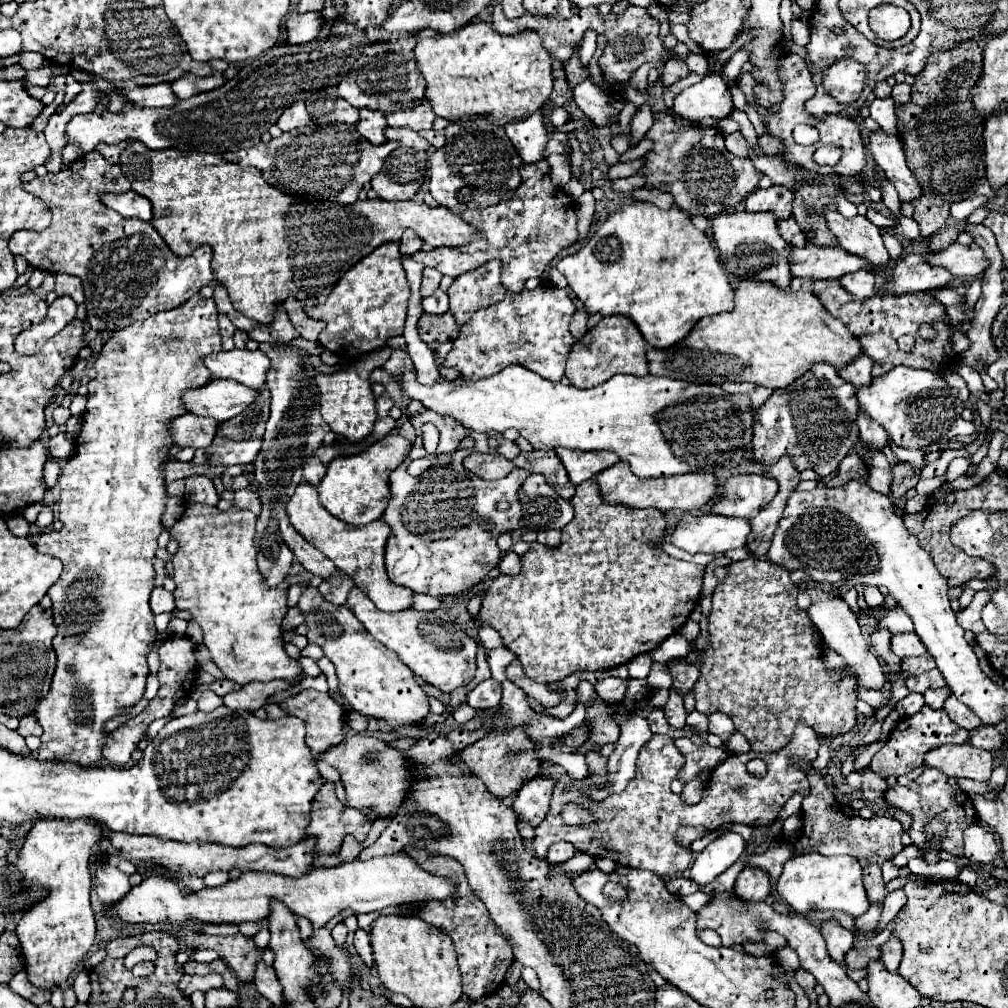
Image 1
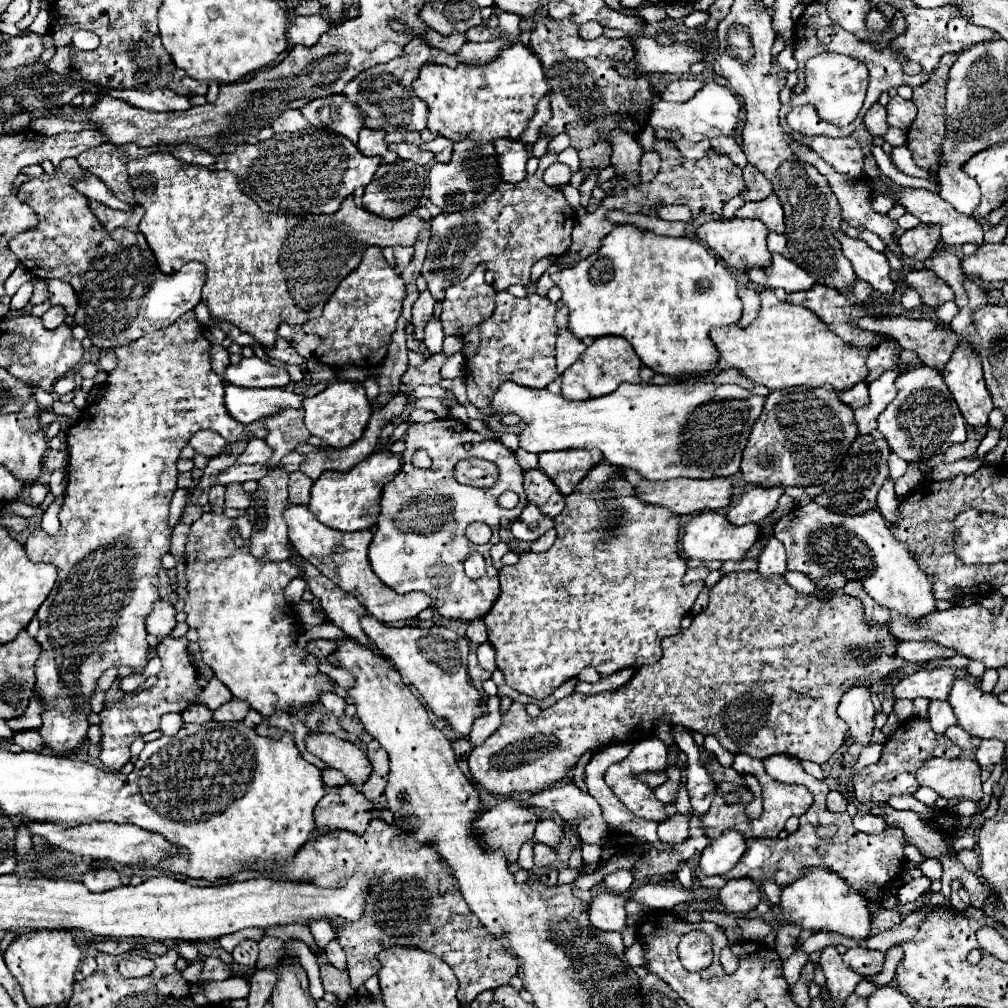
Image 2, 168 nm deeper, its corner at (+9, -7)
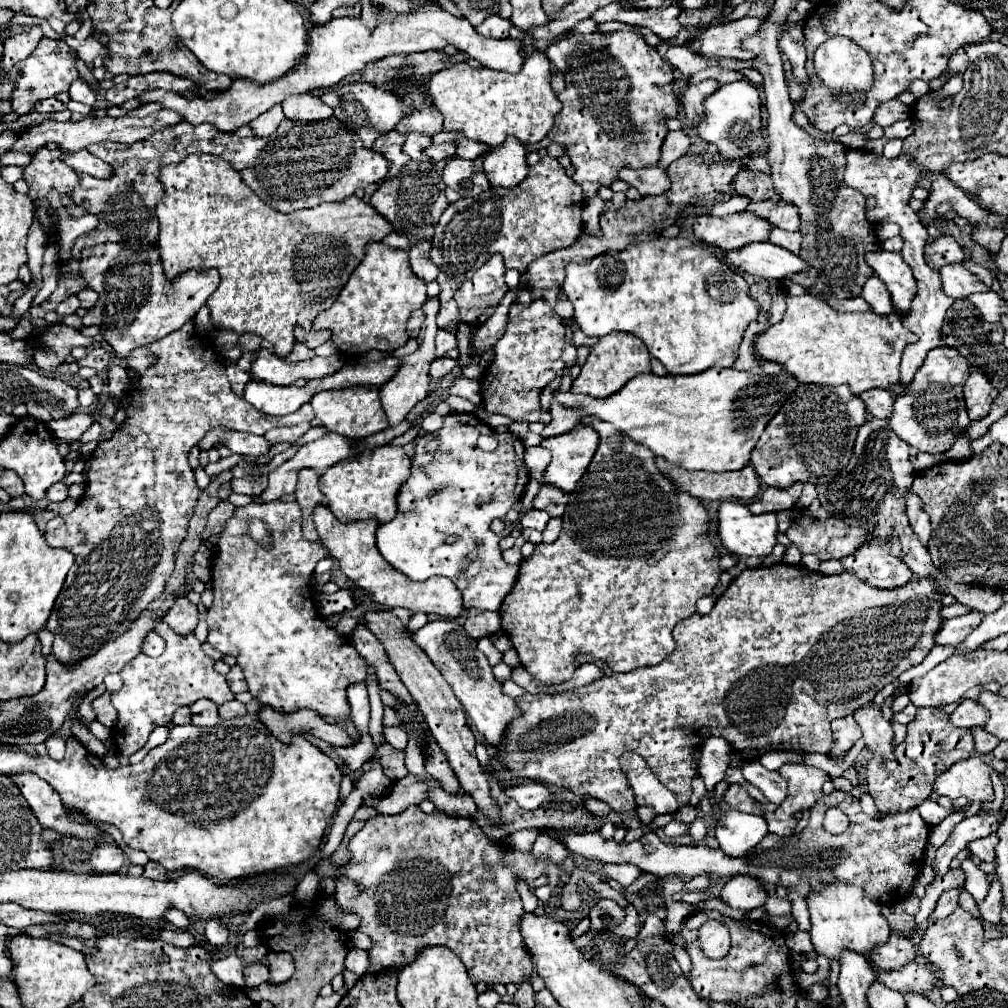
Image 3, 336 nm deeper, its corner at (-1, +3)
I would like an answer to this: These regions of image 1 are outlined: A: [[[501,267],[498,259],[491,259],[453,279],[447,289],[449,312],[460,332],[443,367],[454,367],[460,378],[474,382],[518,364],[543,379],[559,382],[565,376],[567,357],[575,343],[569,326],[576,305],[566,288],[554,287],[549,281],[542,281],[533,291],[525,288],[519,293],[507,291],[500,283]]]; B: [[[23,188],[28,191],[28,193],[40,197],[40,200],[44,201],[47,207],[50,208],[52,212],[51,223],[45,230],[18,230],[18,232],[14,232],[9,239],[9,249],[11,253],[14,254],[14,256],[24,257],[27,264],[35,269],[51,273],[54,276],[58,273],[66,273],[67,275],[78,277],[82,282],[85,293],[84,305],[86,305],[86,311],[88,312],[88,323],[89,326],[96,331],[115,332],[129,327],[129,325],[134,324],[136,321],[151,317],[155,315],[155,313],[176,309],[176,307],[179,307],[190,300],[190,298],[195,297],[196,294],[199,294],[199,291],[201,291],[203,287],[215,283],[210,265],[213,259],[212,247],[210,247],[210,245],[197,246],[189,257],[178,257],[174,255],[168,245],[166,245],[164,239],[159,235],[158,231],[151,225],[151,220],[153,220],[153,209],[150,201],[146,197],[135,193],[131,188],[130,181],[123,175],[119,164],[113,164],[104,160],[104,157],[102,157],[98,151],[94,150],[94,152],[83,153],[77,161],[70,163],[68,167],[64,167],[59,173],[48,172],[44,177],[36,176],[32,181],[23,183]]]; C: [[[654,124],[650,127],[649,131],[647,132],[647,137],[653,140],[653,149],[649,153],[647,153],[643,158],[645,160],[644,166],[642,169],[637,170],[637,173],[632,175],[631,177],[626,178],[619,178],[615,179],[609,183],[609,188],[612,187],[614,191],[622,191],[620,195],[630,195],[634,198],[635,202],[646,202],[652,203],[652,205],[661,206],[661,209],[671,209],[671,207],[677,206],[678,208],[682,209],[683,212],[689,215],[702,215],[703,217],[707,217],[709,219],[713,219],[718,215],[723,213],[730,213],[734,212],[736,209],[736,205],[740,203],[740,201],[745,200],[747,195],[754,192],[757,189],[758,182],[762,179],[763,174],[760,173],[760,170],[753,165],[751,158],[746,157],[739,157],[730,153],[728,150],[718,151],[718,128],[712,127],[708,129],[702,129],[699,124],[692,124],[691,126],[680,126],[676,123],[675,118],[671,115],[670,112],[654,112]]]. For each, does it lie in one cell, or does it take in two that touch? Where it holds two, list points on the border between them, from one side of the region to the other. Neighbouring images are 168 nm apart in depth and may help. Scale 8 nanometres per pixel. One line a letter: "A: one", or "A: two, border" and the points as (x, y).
A: two, border (507, 291), (500, 300), (480, 308), (460, 326)
B: two, border (130, 189), (117, 193), (103, 192), (99, 196), (100, 200), (123, 216), (150, 222)
C: two, border (629, 194), (637, 188), (654, 187), (669, 192), (676, 205)

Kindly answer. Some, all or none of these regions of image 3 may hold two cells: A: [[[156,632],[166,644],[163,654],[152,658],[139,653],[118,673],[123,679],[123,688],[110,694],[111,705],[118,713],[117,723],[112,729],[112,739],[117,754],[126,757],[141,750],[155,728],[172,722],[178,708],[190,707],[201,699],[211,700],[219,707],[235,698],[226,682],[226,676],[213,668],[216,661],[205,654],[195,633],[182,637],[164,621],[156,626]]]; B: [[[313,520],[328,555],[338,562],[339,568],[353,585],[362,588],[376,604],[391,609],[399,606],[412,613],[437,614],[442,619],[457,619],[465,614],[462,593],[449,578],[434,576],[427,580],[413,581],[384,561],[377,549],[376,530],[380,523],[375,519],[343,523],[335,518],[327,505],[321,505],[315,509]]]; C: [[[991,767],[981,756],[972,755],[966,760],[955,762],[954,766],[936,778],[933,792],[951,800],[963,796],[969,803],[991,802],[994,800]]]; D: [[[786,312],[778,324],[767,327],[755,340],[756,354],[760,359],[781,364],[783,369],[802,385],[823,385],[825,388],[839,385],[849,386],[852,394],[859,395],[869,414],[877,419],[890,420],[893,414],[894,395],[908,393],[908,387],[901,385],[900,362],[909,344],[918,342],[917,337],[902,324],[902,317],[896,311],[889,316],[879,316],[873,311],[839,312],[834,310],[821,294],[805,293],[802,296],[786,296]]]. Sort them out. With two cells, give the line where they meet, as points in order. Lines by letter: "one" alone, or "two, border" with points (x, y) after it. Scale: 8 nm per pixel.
A: one
B: one
C: one
D: two, border (894, 394), (886, 389), (872, 388), (863, 391), (859, 395)

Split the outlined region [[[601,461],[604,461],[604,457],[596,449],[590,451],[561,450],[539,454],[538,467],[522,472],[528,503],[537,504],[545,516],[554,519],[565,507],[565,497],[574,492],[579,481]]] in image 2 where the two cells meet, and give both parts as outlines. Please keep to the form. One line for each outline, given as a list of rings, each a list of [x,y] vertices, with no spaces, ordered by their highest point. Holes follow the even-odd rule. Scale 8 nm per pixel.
[[[561,450],[538,455],[538,467],[545,471],[551,482],[562,492],[563,497],[574,492],[579,481],[593,468],[604,461],[602,453],[590,451]]]
[[[535,467],[522,472],[528,503],[537,504],[545,516],[554,519],[565,507],[565,497],[545,471]]]

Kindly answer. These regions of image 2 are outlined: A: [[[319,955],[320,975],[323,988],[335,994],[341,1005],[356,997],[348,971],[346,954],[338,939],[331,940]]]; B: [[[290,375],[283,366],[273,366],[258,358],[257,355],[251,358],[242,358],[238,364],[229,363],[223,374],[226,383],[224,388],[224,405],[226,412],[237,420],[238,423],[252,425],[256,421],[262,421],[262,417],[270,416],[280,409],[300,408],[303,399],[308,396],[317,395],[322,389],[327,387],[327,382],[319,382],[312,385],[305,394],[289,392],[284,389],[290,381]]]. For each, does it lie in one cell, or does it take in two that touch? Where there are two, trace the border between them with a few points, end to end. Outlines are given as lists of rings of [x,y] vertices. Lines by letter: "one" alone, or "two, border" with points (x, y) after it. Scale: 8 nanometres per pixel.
A: two, border (321, 955), (332, 965), (345, 969)
B: two, border (226, 383), (233, 383), (242, 387), (283, 388)

